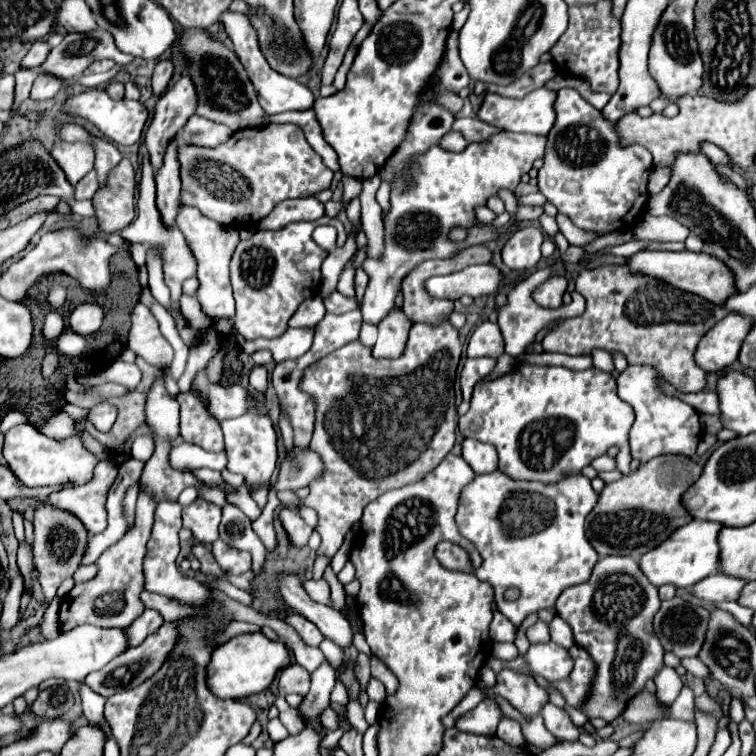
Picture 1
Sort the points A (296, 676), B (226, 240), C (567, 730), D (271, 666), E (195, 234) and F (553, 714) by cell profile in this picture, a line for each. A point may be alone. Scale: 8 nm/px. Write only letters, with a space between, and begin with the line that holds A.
A
B E
C F
D

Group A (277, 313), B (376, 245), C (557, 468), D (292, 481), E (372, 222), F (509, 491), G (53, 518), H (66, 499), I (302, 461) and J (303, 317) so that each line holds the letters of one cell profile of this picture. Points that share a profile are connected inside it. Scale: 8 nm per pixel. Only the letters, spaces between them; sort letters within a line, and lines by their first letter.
A
B E
C
D I
F
G
H
J

